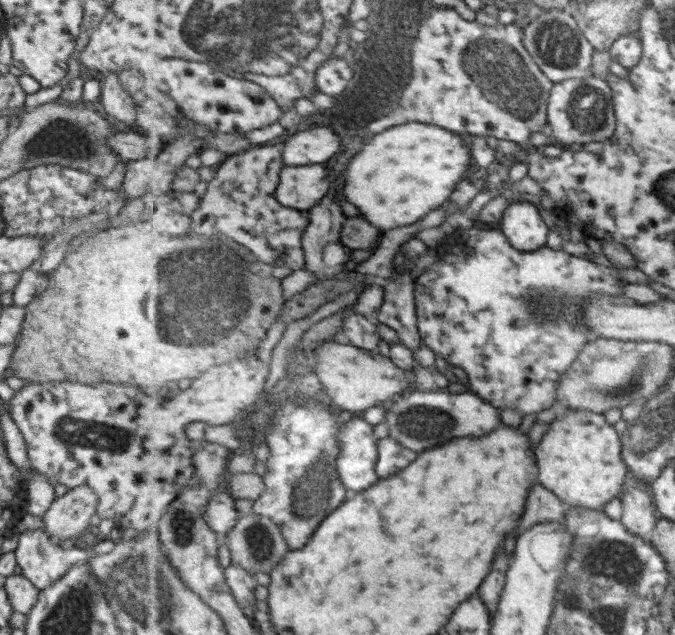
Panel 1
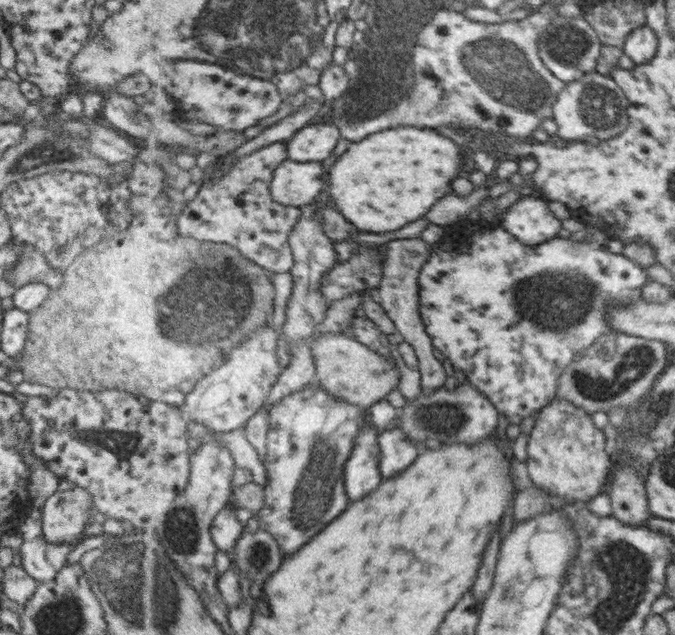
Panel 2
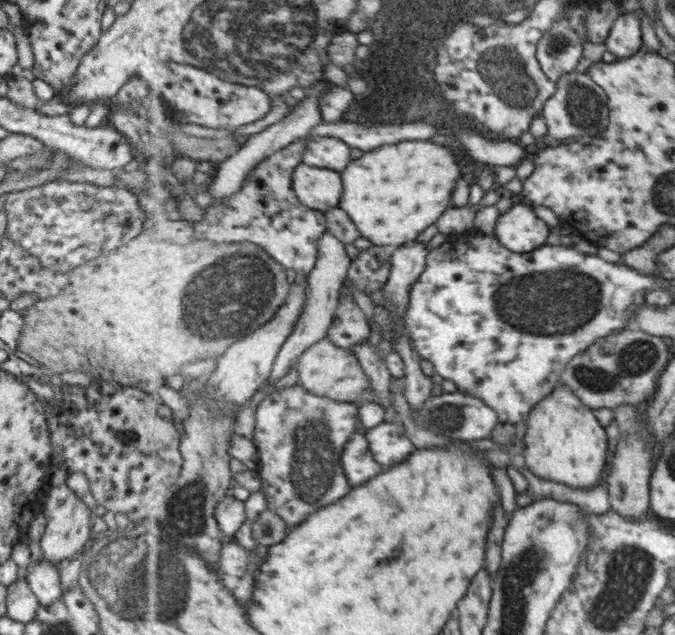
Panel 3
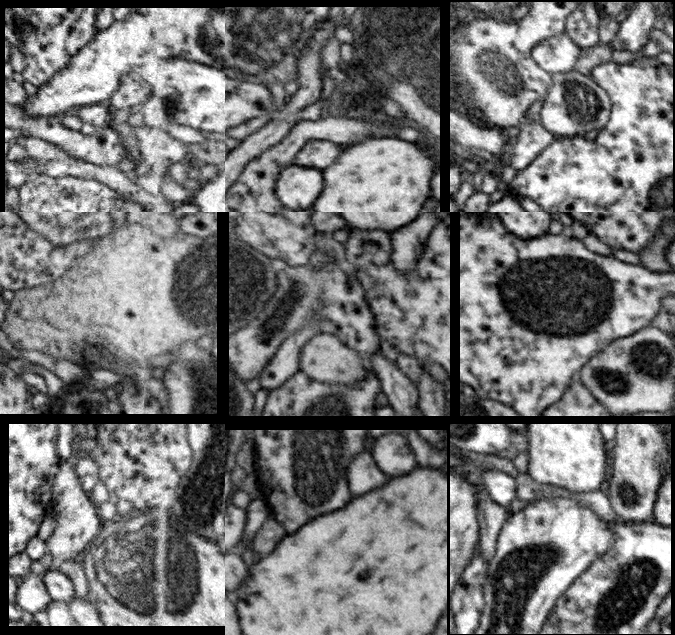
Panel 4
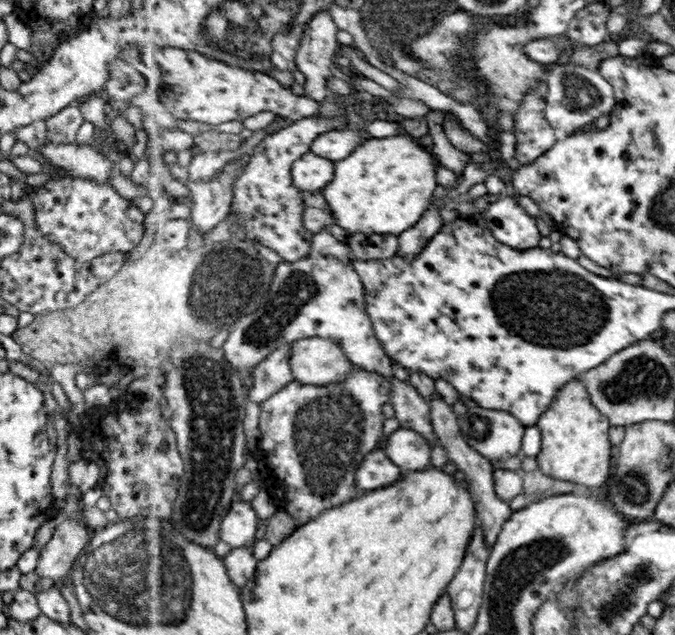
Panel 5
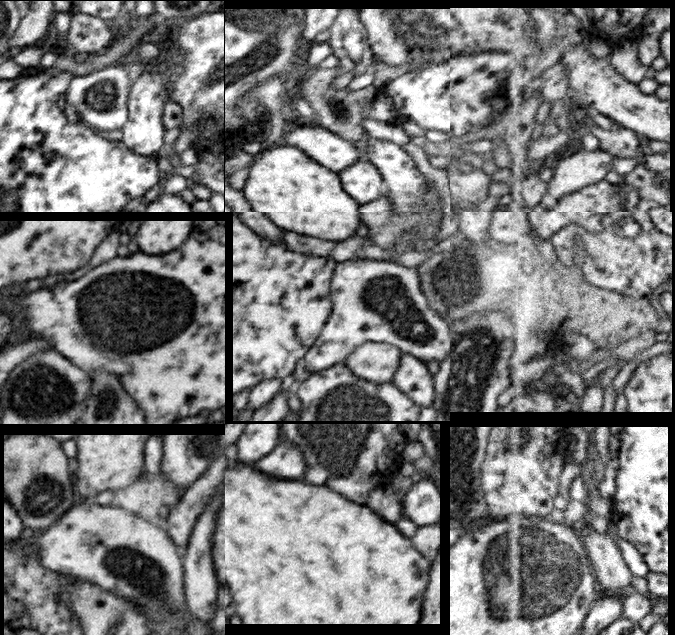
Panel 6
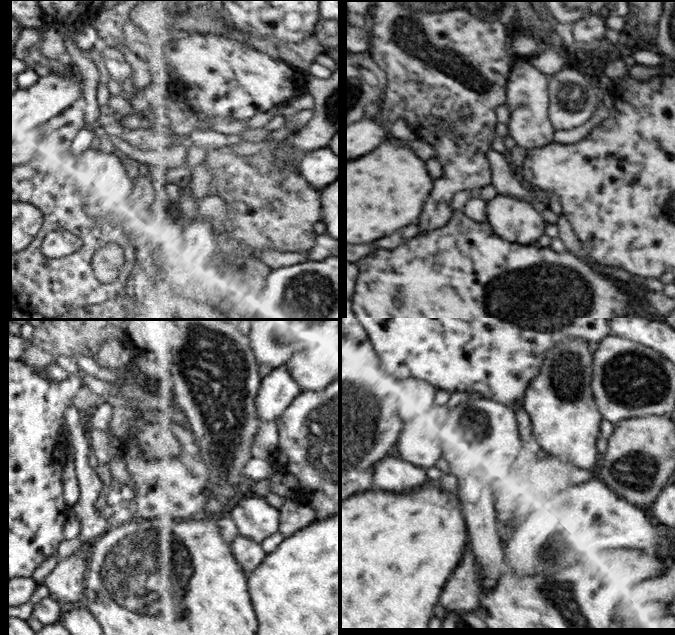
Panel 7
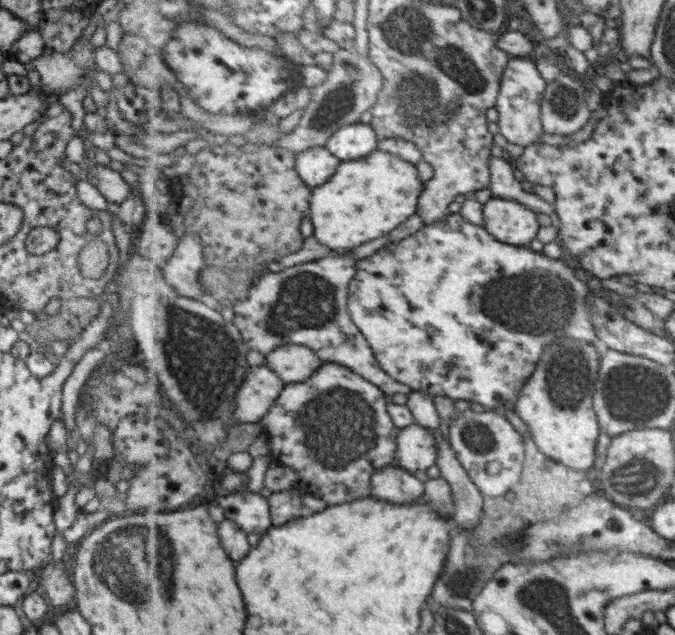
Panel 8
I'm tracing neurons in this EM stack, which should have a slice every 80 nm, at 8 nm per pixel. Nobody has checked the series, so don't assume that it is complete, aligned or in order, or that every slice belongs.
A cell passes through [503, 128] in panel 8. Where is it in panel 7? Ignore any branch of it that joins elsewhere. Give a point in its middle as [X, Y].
[529, 99]

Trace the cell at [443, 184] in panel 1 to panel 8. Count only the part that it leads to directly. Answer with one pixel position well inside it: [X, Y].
[369, 199]

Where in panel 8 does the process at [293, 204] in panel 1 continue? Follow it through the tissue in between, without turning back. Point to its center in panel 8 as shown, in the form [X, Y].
[316, 167]

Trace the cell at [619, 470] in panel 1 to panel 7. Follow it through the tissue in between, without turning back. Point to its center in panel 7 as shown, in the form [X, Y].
[566, 419]

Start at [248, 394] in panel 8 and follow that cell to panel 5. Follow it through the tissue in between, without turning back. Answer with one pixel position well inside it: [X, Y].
[274, 375]

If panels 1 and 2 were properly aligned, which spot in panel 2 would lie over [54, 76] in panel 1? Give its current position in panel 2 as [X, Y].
[54, 83]

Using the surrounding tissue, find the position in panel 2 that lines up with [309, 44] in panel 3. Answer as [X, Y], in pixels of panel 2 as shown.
[320, 33]

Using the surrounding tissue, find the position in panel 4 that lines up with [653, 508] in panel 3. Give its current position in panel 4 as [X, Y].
[657, 515]

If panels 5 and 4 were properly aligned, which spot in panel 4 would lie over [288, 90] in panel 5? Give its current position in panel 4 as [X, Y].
[283, 95]

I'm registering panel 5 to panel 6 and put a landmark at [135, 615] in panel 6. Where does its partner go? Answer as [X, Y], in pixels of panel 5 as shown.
[536, 602]

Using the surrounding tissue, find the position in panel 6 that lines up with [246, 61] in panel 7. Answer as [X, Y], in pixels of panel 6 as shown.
[435, 71]

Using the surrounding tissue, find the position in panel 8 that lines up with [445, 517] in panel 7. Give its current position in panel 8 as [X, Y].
[437, 521]

